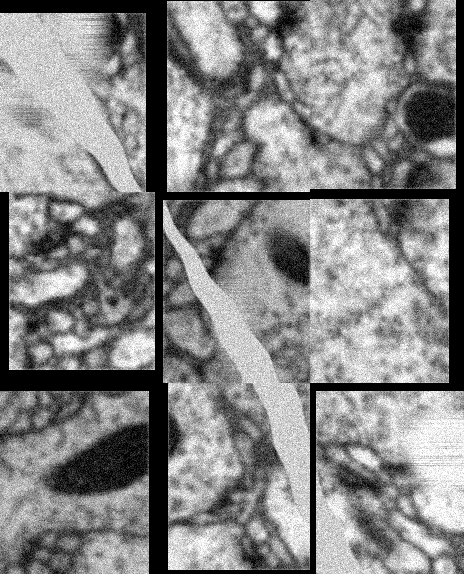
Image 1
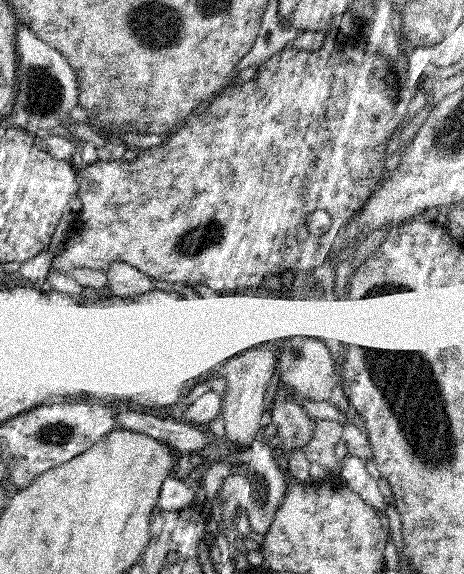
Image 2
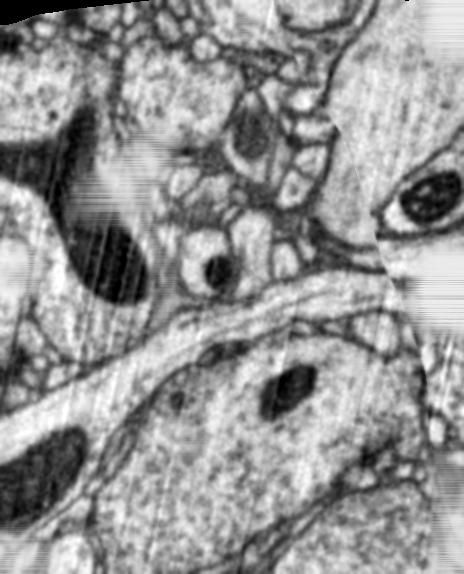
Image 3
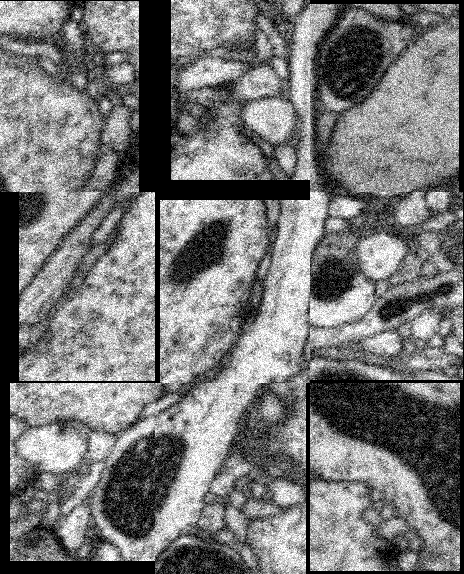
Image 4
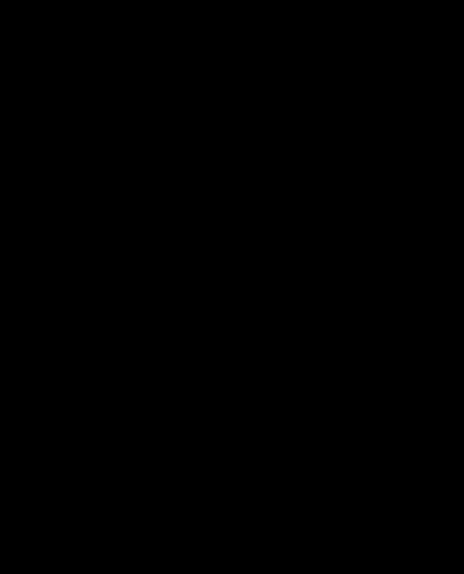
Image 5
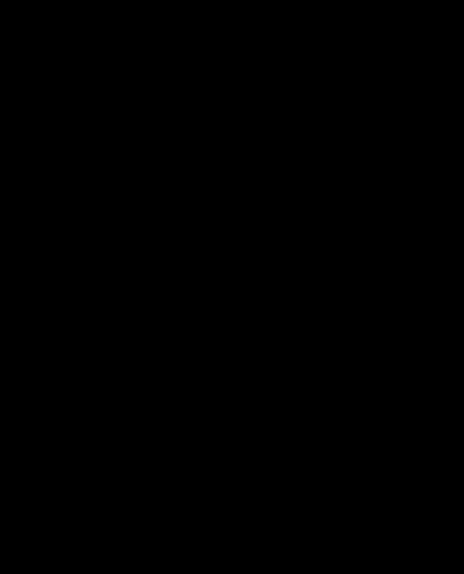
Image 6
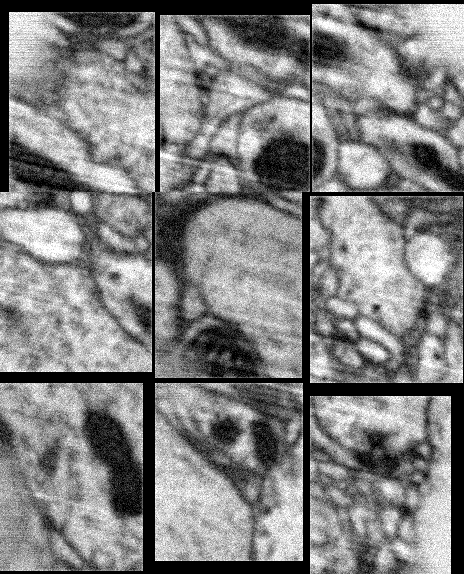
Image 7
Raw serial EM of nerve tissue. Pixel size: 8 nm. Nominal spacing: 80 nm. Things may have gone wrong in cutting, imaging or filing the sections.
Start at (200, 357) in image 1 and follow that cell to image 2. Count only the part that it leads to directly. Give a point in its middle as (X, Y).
(249, 373)

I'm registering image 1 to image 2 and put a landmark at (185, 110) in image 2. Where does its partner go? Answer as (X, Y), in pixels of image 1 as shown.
(417, 263)

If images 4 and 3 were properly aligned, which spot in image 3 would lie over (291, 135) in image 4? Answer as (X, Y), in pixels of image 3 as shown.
(368, 317)

